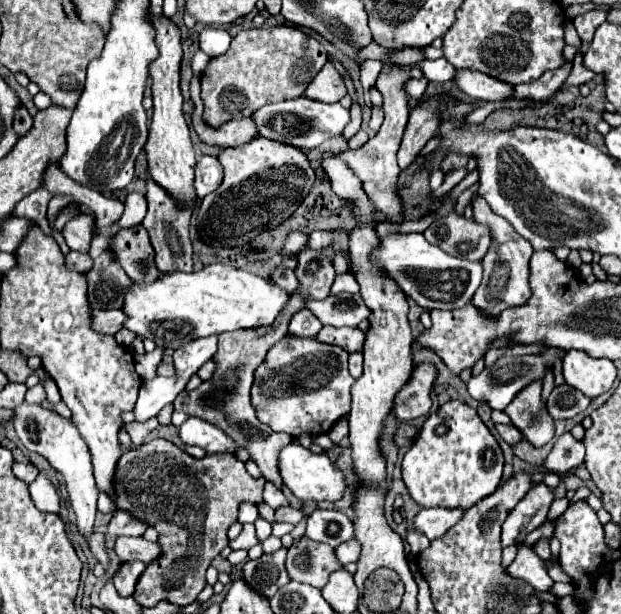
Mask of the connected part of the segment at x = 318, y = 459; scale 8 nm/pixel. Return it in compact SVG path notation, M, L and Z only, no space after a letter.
M288 444L280 452L280 474L284 484L292 490L292 494L302 500L314 500L314 502L338 502L344 496L346 490L346 478L344 474L332 464L332 460L322 454L312 454L308 448L298 444Z

